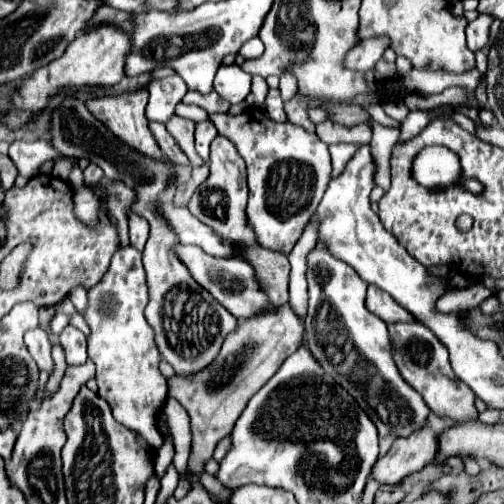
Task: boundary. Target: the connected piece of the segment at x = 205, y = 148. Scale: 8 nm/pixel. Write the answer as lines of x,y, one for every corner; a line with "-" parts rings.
204,120
196,126
196,152
202,160
208,160
210,154
210,142
216,138
216,128
210,120

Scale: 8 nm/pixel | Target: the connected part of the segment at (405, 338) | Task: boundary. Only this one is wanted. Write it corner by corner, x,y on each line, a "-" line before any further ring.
398,322
388,326
390,338
392,338
392,358
396,362
396,368
400,370
400,376
420,392
428,408
438,416
450,416
458,422
474,420
478,416
474,408
474,392
460,382
448,362
448,350
440,344
440,340
422,324
416,322

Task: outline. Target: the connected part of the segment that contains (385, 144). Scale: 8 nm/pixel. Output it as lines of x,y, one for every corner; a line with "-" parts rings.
368,120
366,122
372,128
372,154
378,164
378,174
376,174
376,186
382,186
388,190
390,186
390,156
392,156
392,146
396,144
398,138
398,128
388,128
378,122

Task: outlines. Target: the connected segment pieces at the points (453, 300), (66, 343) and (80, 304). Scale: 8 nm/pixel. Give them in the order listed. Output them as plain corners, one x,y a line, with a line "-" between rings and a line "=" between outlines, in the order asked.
472,284
470,288
464,288
460,292
444,294
438,300
438,310
440,312
456,312
456,310
470,310
476,308
478,304
484,302
484,298
490,298
494,292
482,284
=
66,326
60,332
58,342
60,342
62,350
64,350
68,366
78,366
78,364
86,362
86,358
88,358
88,354
86,354
86,338
78,328
=
78,286
76,290
72,290
68,298
72,300
76,312
86,312
86,308
88,308
88,294
86,294
86,290
82,286

